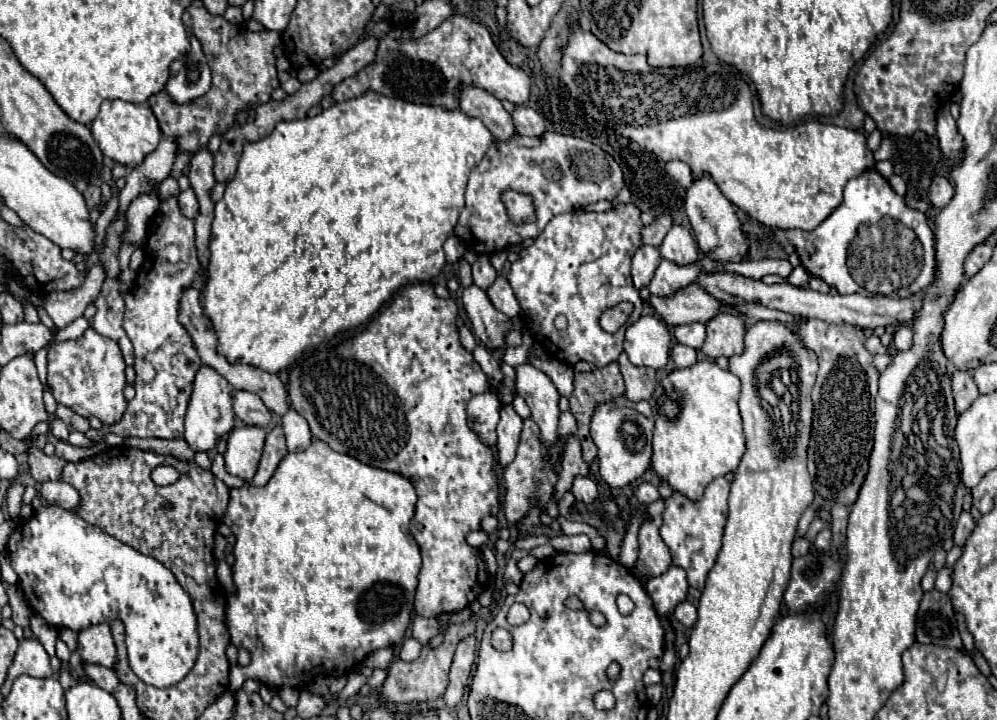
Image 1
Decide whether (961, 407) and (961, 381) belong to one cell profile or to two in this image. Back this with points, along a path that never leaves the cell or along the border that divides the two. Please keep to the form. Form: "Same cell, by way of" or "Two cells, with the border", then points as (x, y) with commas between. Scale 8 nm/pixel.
Same cell, by way of (957, 394)

